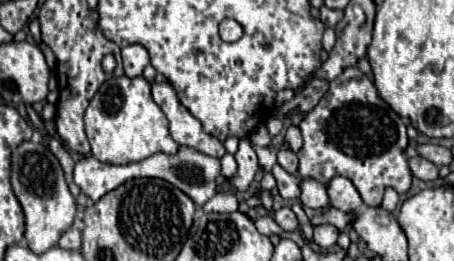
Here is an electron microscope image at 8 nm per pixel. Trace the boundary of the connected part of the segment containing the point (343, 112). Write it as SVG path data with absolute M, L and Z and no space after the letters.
M356 66L346 68L336 80L330 82L330 90L300 122L300 132L304 144L298 150L298 172L288 174L284 170L272 170L282 198L298 198L300 182L304 178L314 178L326 184L334 176L350 178L368 206L380 206L382 194L388 186L392 186L398 194L408 192L412 172L404 154L408 146L406 126L400 116L378 96L372 80L366 78Z

